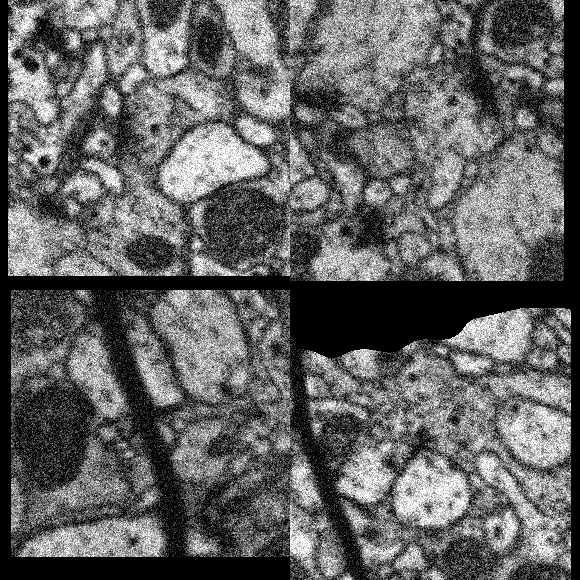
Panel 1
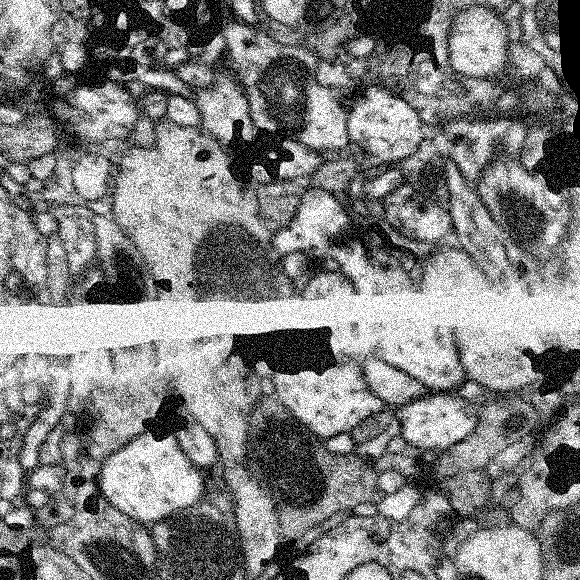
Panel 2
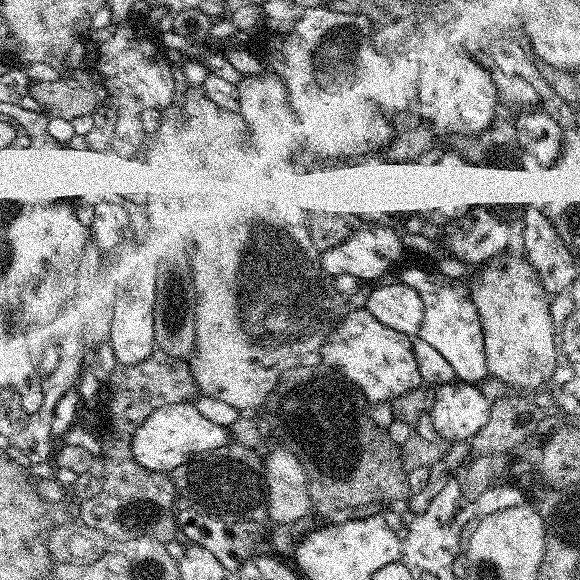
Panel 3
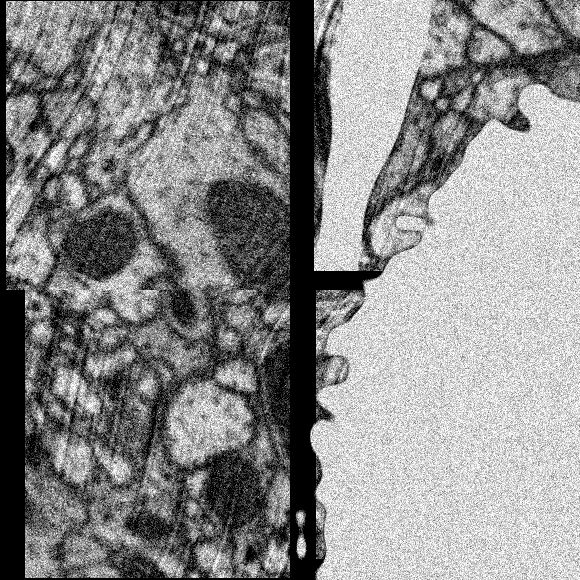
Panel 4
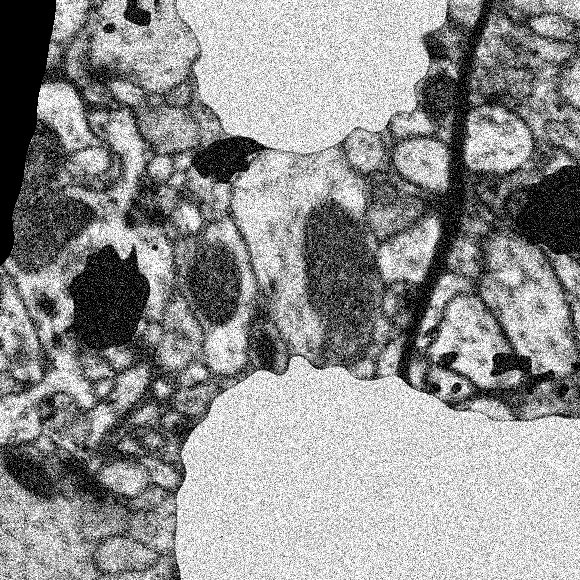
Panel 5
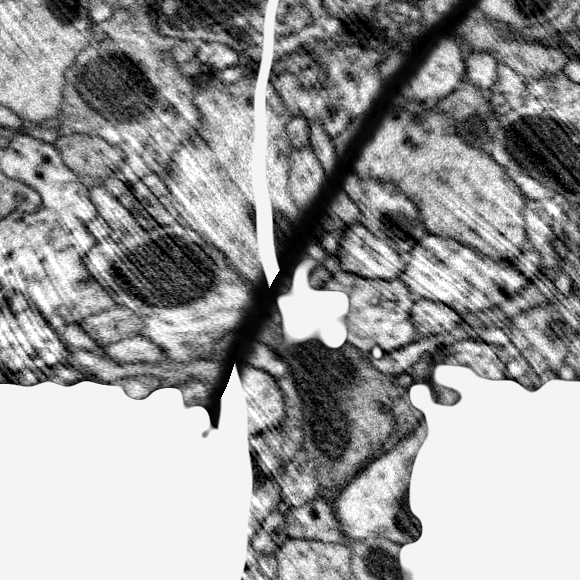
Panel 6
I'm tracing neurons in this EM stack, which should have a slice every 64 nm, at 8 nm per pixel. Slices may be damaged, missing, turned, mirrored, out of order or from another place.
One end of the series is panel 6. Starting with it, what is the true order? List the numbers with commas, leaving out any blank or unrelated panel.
6, 4, 5, 1, 3, 2

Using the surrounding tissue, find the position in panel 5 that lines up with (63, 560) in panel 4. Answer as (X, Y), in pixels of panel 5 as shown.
(105, 564)

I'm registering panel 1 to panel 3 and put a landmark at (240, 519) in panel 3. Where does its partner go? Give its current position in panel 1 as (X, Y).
(250, 264)

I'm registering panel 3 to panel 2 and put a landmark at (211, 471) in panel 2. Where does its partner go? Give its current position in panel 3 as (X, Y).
(229, 426)

